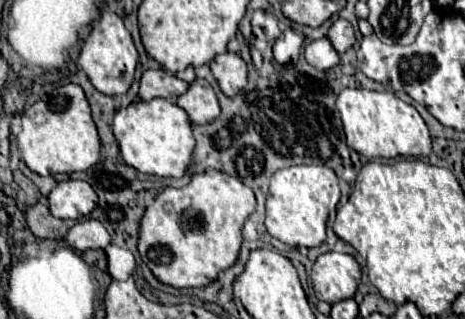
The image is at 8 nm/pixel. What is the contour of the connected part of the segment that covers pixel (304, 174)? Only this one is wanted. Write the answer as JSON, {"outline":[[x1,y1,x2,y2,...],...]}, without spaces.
{"outline":[[297,164,277,170,269,184,265,204,265,228,283,244,289,246,319,246,325,242,325,222,330,211,336,210,341,198,339,178,325,164]]}

